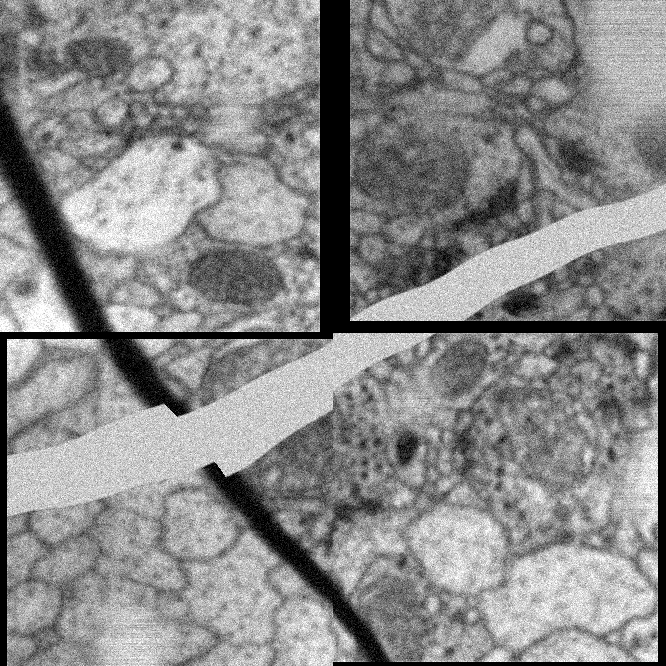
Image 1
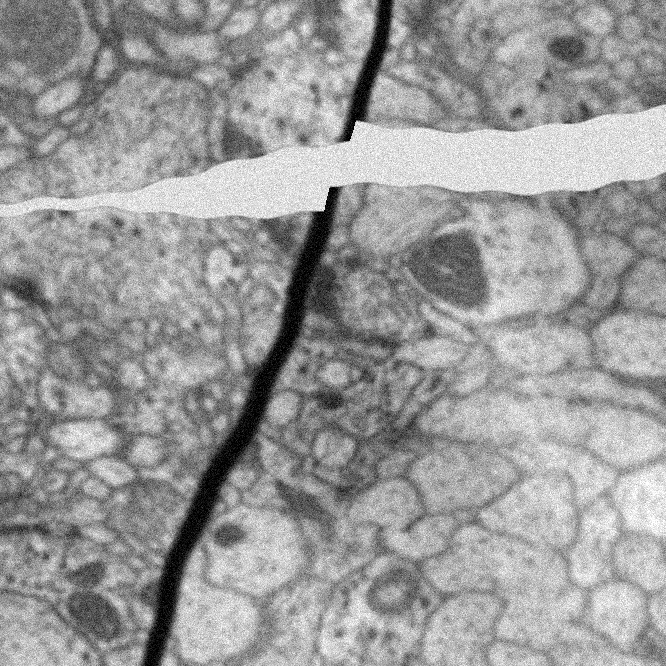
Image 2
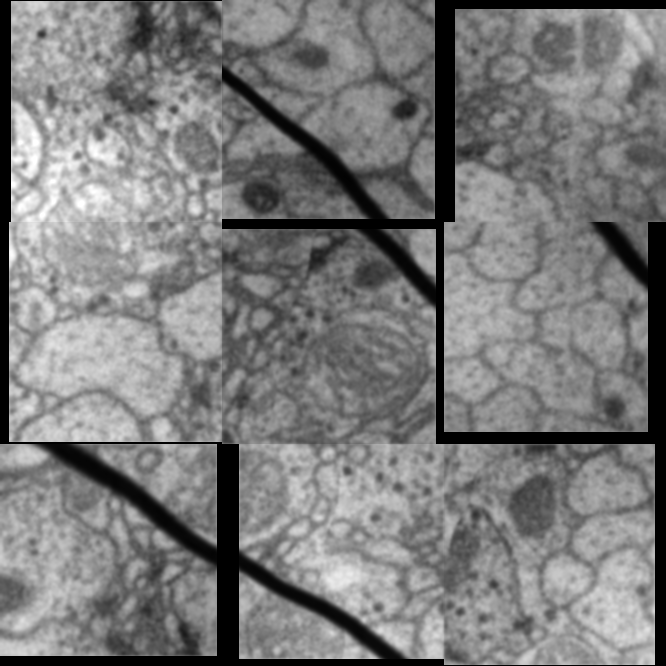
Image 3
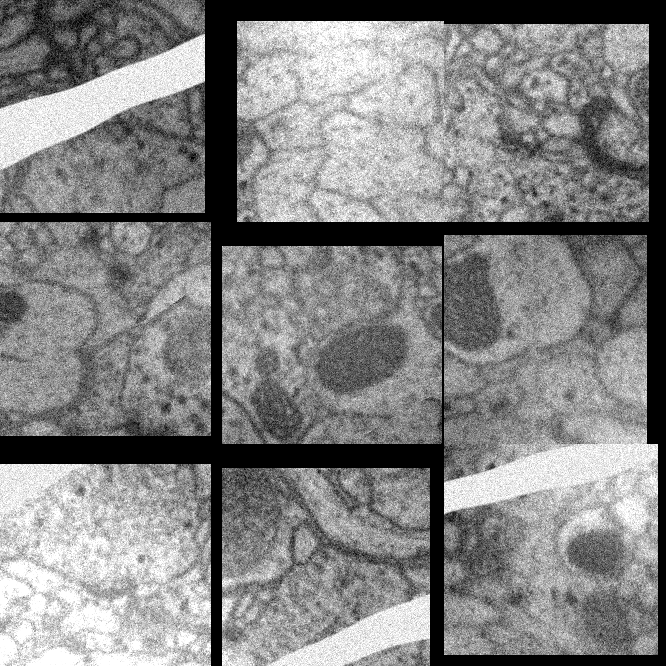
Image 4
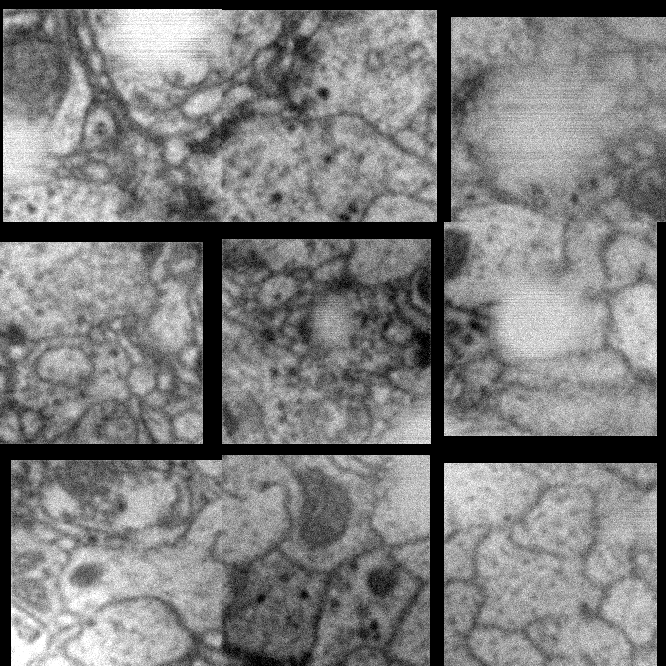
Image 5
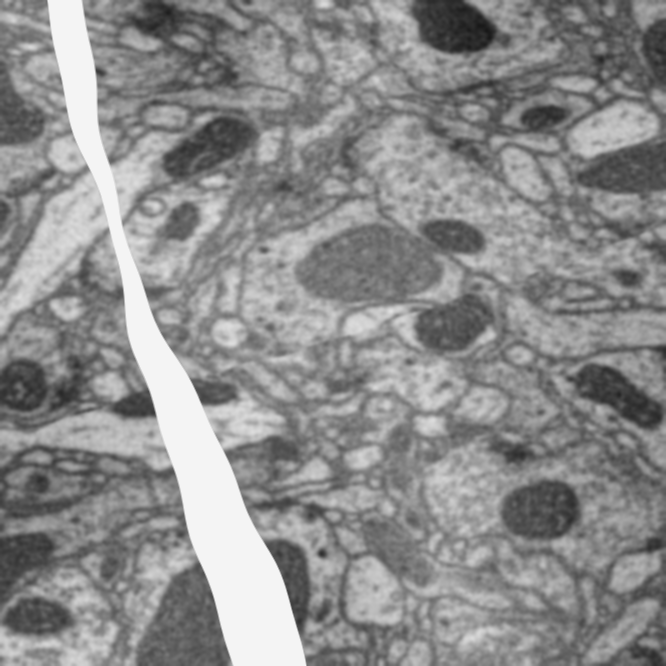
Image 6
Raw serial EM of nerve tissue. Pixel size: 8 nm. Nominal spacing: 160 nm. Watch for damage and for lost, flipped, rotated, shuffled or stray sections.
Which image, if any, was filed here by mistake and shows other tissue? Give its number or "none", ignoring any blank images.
6

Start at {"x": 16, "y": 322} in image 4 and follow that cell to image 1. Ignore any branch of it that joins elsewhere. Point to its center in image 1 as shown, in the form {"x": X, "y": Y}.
{"x": 462, "y": 551}

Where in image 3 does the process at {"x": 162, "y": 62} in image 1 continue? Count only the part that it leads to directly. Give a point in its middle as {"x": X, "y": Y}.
{"x": 510, "y": 69}

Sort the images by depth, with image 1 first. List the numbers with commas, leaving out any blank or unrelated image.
1, 3, 5, 2, 4

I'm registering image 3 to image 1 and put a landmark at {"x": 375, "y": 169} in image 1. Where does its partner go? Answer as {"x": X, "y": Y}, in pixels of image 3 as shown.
{"x": 333, "y": 631}

